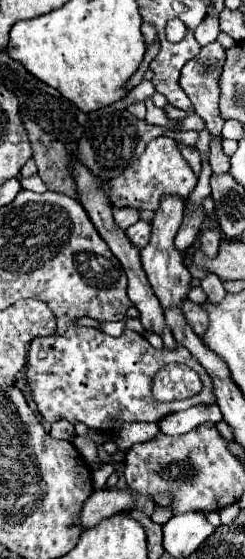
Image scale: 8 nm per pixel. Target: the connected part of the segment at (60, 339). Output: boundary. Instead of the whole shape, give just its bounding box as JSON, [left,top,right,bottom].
[26,321,216,439]

